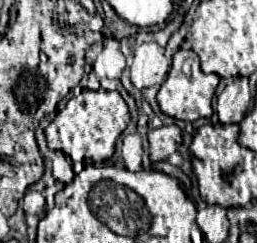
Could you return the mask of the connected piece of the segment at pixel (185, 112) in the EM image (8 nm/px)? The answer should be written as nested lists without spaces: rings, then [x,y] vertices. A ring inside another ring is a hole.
[[[180,48],[174,54],[172,68],[168,72],[166,82],[158,90],[160,110],[166,116],[172,116],[172,118],[178,118],[178,120],[190,120],[190,122],[192,120],[198,120],[198,118],[210,118],[212,116],[212,98],[214,98],[214,92],[216,92],[218,82],[220,82],[218,76],[204,74],[200,70],[200,60],[198,60],[198,54],[196,52]]]

